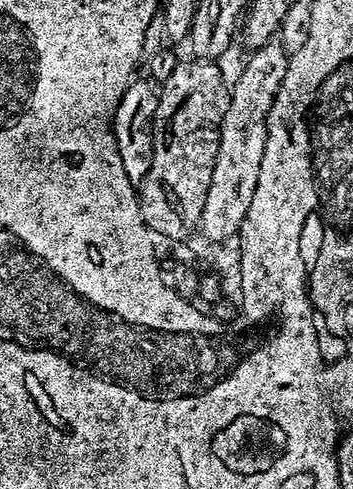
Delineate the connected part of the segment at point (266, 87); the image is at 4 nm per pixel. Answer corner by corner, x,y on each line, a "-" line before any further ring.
276,39
268,40
249,55
242,71
229,88
226,113
223,114
222,129
219,131
218,156
215,157
214,172
211,173
210,187
198,224
200,233
219,243
231,240
248,216
254,189
258,185
262,153
265,152
270,106
281,87
290,58

